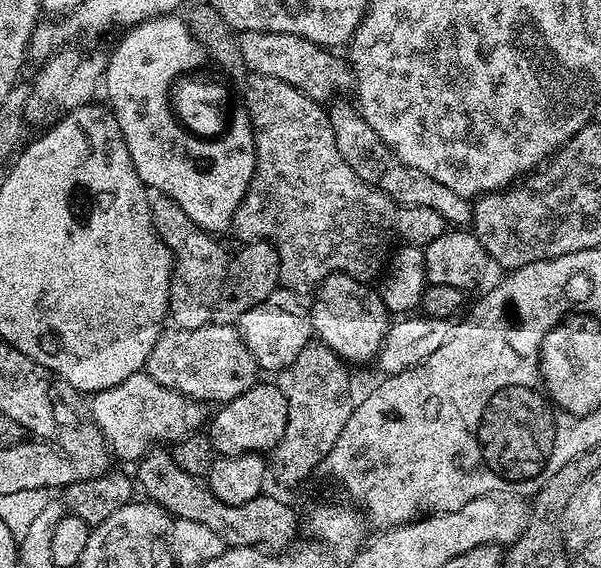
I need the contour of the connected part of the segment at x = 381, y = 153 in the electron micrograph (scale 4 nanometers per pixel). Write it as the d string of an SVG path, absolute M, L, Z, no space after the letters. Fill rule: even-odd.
M331 101L328 106L332 136L336 136L336 148L340 148L344 164L348 164L348 168L352 168L352 172L356 172L360 180L387 194L399 207L433 208L434 211L440 212L440 216L444 216L444 220L451 227L466 228L473 223L474 210L471 199L460 196L460 192L452 192L452 188L432 180L432 176L425 175L418 168L404 164L394 155L392 148L388 148L388 144L384 144L384 140L380 140L380 136L372 132L372 124L364 120L361 110L353 101L338 101Z

